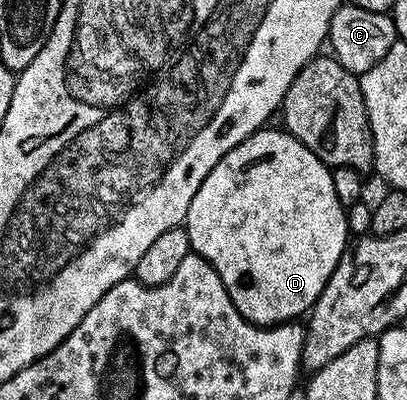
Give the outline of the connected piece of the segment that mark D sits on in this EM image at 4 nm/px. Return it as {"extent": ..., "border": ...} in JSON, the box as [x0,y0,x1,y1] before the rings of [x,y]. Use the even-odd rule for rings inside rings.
{"extent":[186,128,350,327],"border":[[[283,128],[255,130],[249,138],[242,140],[242,144],[230,148],[230,152],[226,152],[226,156],[222,156],[222,160],[218,160],[218,164],[214,164],[214,168],[210,168],[210,176],[206,176],[206,180],[202,180],[198,192],[194,192],[194,200],[190,200],[186,229],[190,236],[192,250],[205,258],[214,268],[214,272],[218,272],[234,308],[238,308],[238,312],[246,320],[250,320],[255,326],[262,327],[279,326],[282,322],[303,319],[318,300],[322,288],[326,288],[338,260],[350,245],[348,216],[345,206],[338,200],[338,192],[334,192],[332,170],[325,166],[322,160],[318,160],[318,156],[314,156],[314,152],[310,152],[310,148],[306,148],[306,144],[302,144]]]}

